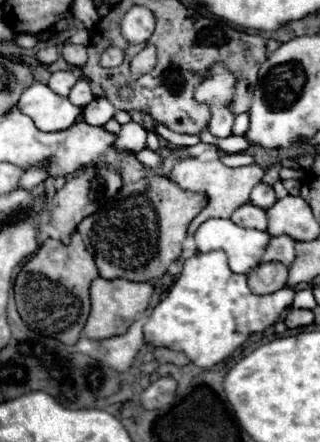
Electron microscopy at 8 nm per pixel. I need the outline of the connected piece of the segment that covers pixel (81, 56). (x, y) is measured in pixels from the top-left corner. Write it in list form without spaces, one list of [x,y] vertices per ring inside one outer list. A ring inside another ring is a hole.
[[[65,44],[61,56],[75,68],[83,70],[83,66],[87,64],[87,50],[85,46],[77,46],[77,44]]]

